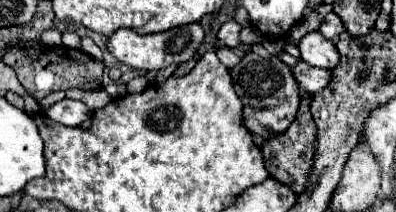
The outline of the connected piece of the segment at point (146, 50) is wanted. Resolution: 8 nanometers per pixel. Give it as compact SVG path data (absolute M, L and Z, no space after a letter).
M198 23L192 25L184 25L184 27L176 27L172 31L162 31L162 33L152 33L152 35L138 35L132 29L118 29L116 33L112 33L106 41L106 49L110 55L114 55L120 63L126 63L134 69L162 69L168 67L172 63L184 63L188 59L194 57L194 51L198 49L198 45L204 39L204 31Z

